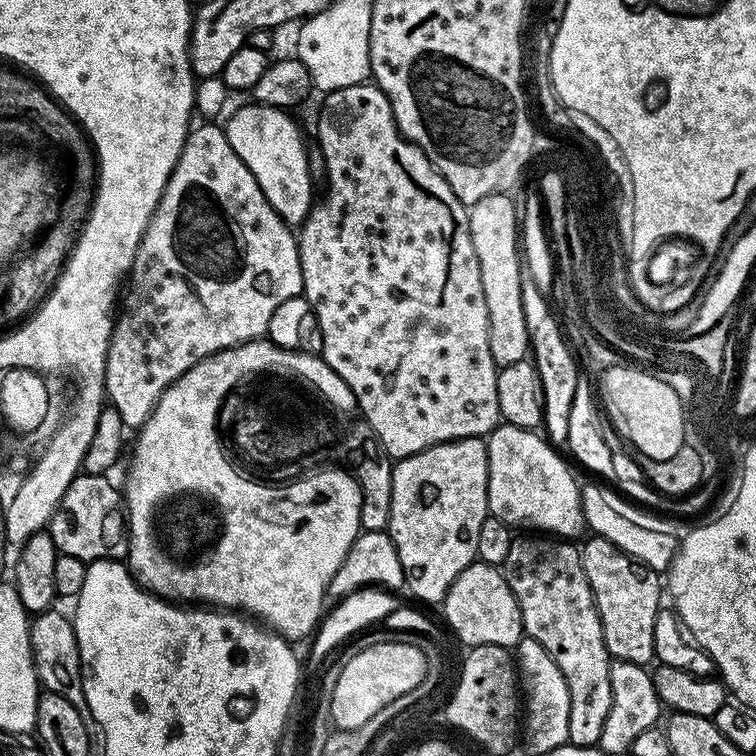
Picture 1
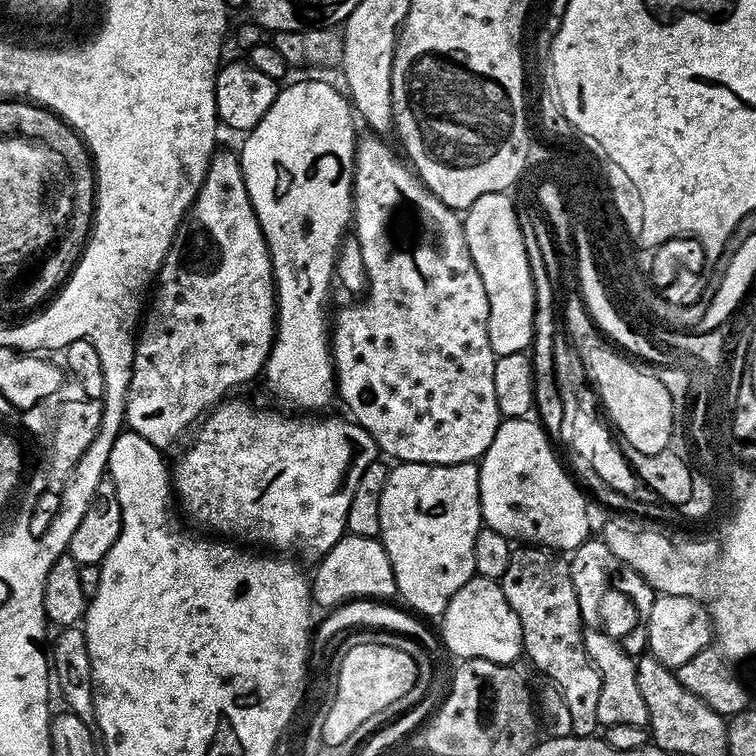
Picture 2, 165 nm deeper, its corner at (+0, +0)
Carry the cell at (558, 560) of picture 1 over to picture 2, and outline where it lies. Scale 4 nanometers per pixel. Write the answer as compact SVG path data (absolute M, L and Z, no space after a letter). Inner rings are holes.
M520 546L513 551L510 566L506 566L506 574L498 581L506 594L506 602L518 614L518 622L522 626L524 639L523 655L544 676L549 676L551 687L562 694L562 702L566 702L566 710L570 710L570 726L572 735L592 738L601 727L598 722L598 693L602 690L602 682L598 670L590 662L584 649L584 628L578 610L578 594L574 594L574 582L570 574L570 563L561 553L539 546Z

